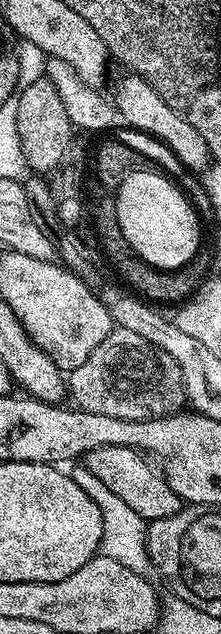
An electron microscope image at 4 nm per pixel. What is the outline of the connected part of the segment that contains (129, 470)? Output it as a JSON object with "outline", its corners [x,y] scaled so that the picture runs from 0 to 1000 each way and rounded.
{"outline":[[[489,700],[385,713],[371,729],[389,740],[407,740],[407,746],[425,746],[425,752],[443,752],[443,759],[462,759],[462,765],[480,765],[480,771],[498,771],[498,778],[516,778],[516,784],[570,790],[570,797],[588,797],[588,803],[606,803],[606,809],[624,809],[656,822],[805,809],[824,798],[805,778],[787,778],[738,748],[647,722],[670,726],[602,705]]]}

